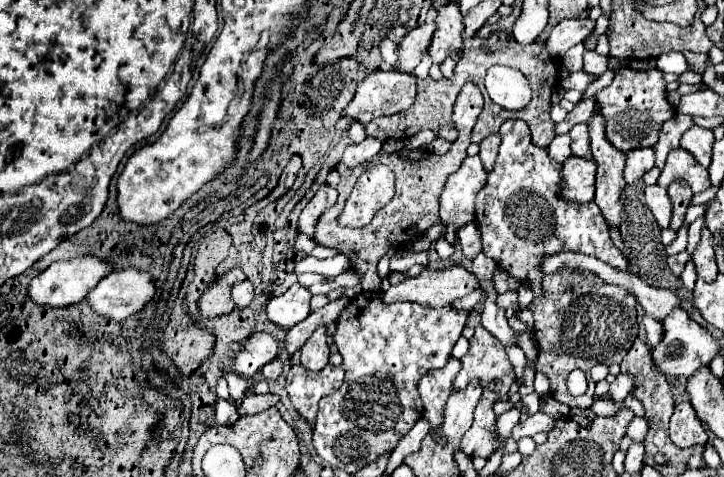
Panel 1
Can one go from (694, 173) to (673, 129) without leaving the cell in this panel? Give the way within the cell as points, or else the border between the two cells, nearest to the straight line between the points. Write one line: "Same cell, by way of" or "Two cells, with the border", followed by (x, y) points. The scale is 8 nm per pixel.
Two cells, with the border (661, 170), (664, 167), (664, 164), (666, 163), (667, 157), (670, 155), (670, 152), (673, 151), (673, 149), (680, 148)

